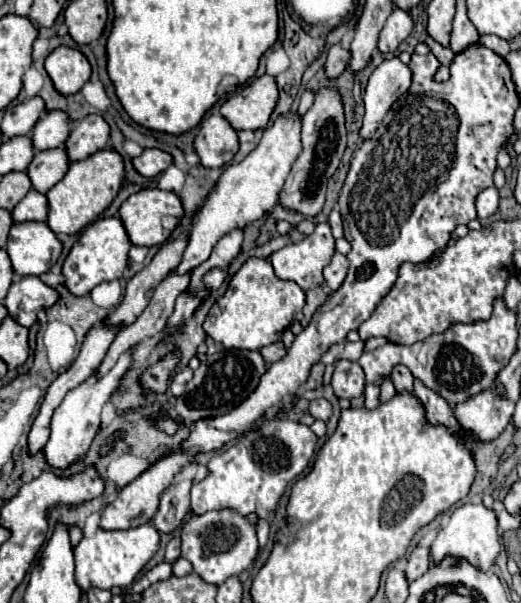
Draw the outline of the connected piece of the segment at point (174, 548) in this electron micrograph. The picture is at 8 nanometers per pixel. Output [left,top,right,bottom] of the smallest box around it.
[164,537,181,562]

